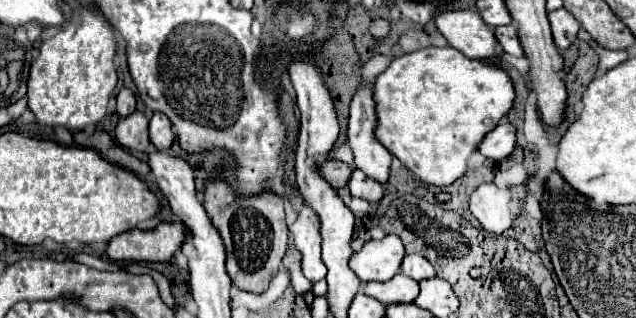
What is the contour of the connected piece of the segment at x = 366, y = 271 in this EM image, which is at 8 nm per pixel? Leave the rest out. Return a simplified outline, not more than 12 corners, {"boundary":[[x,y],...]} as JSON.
{"boundary":[[395,235],[351,255],[361,281],[389,281],[405,257]]}

